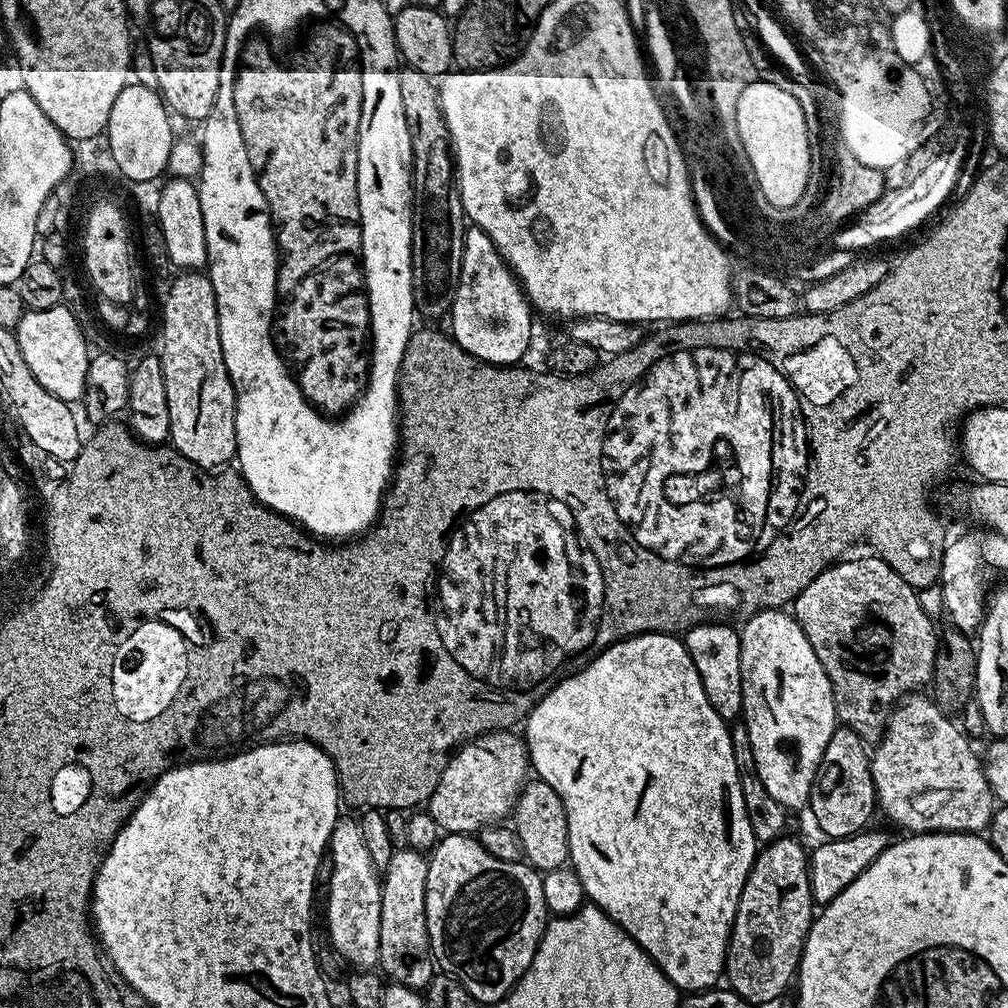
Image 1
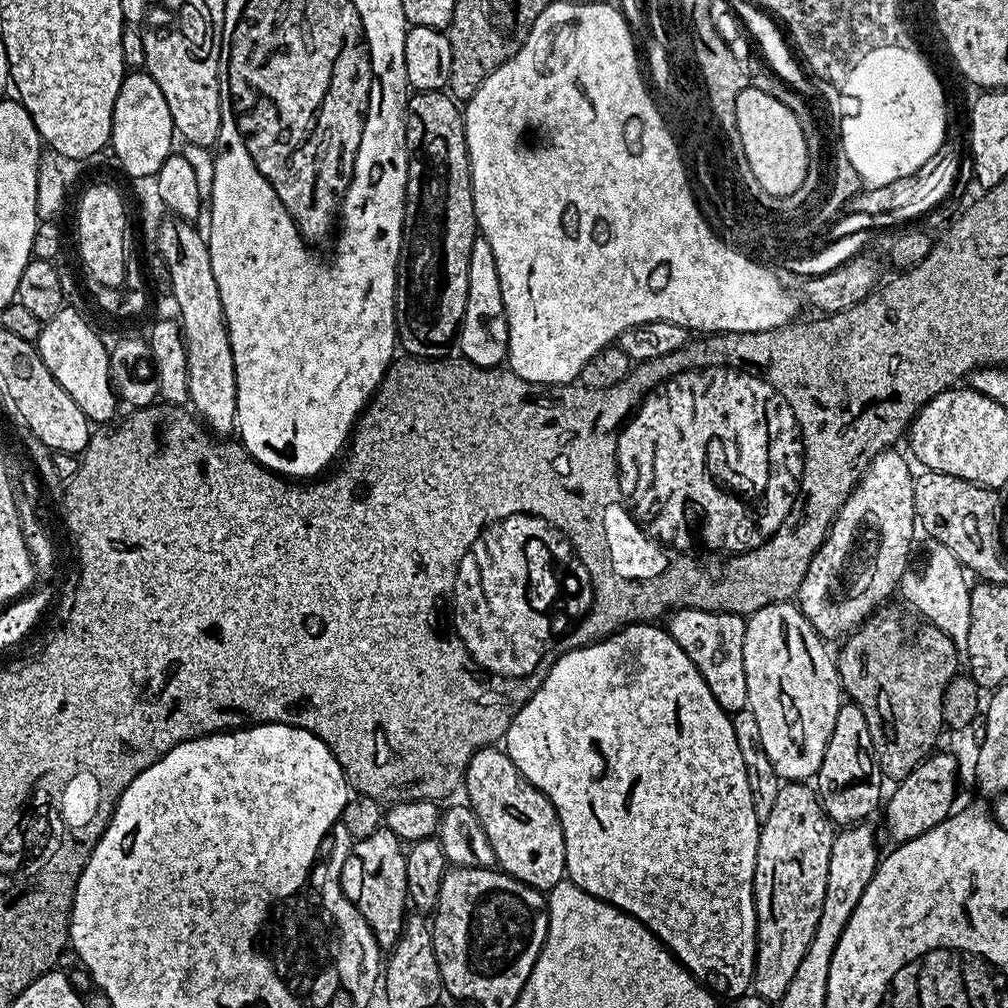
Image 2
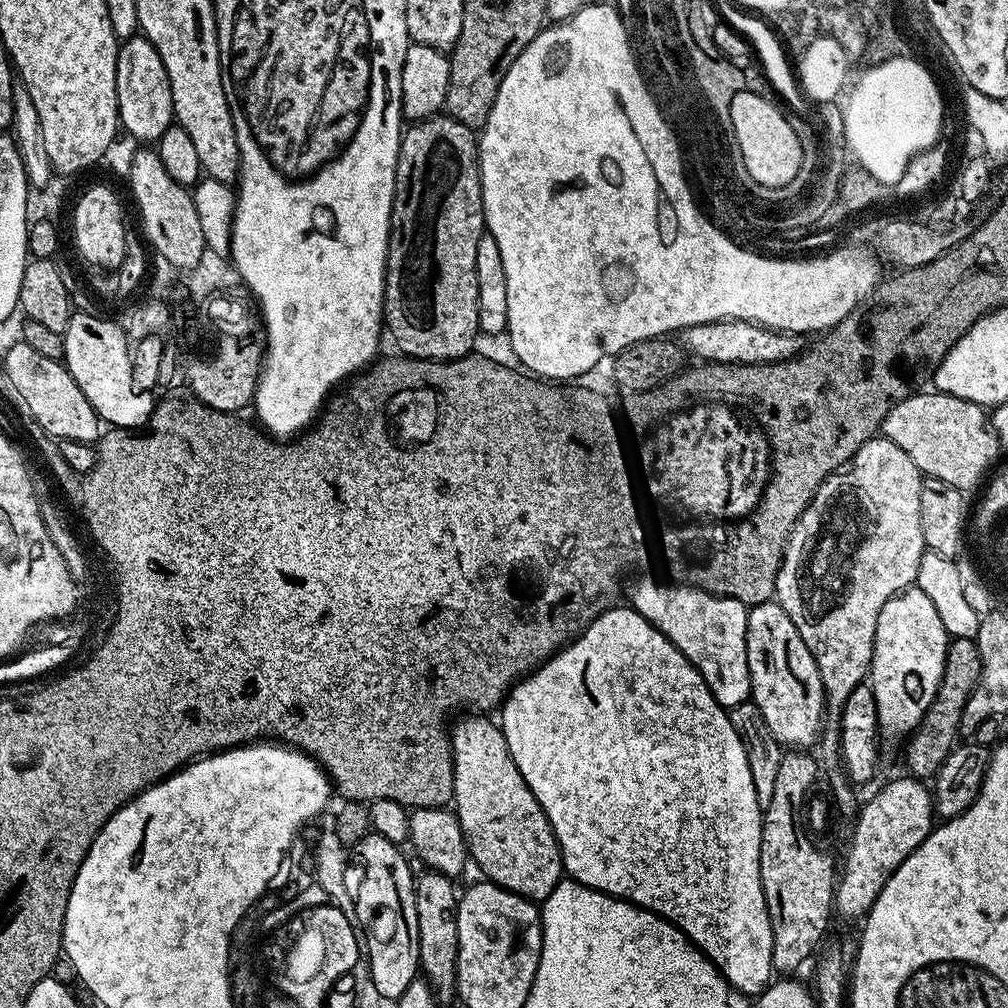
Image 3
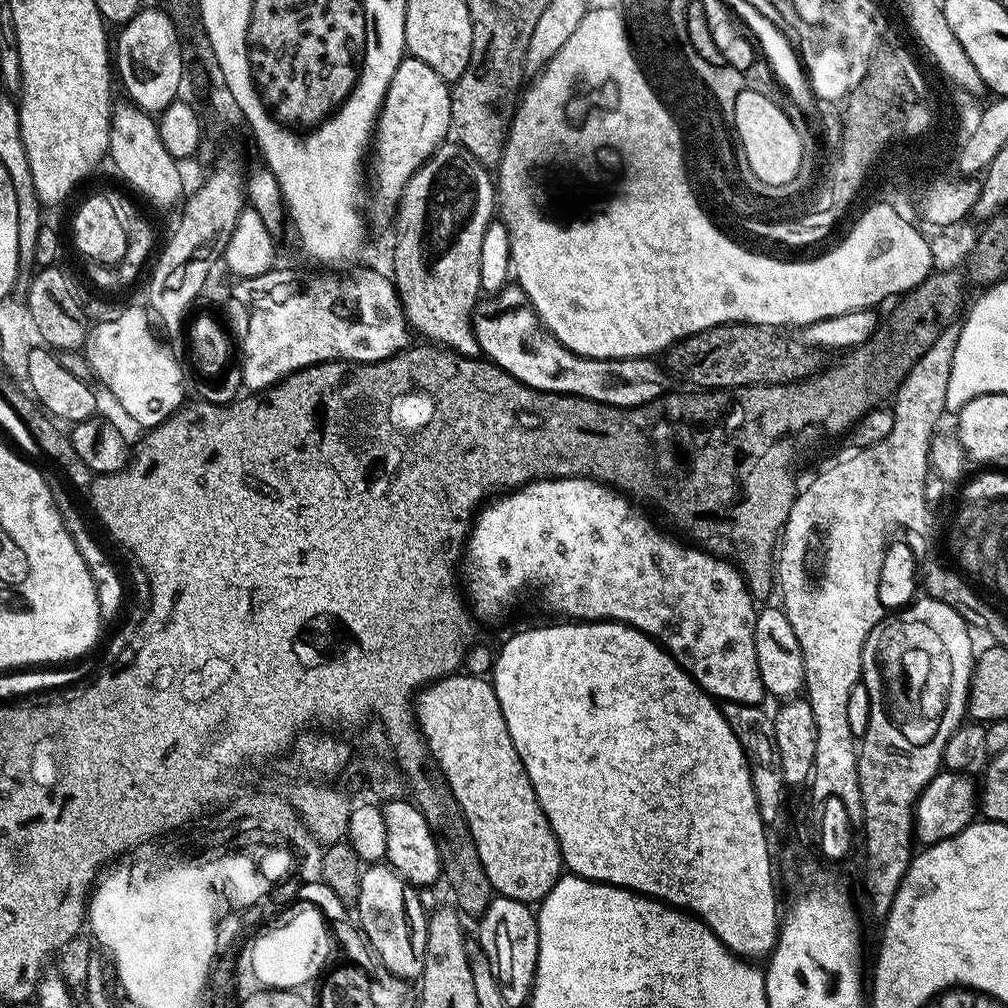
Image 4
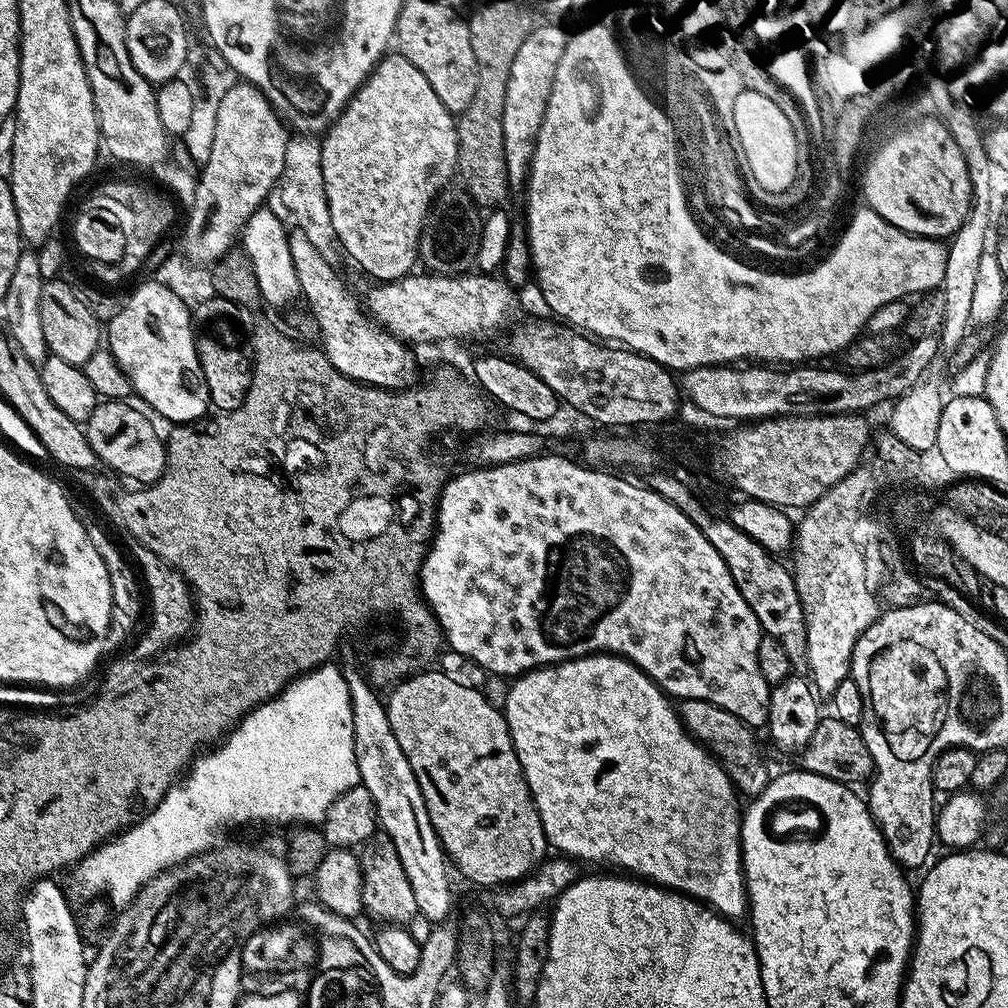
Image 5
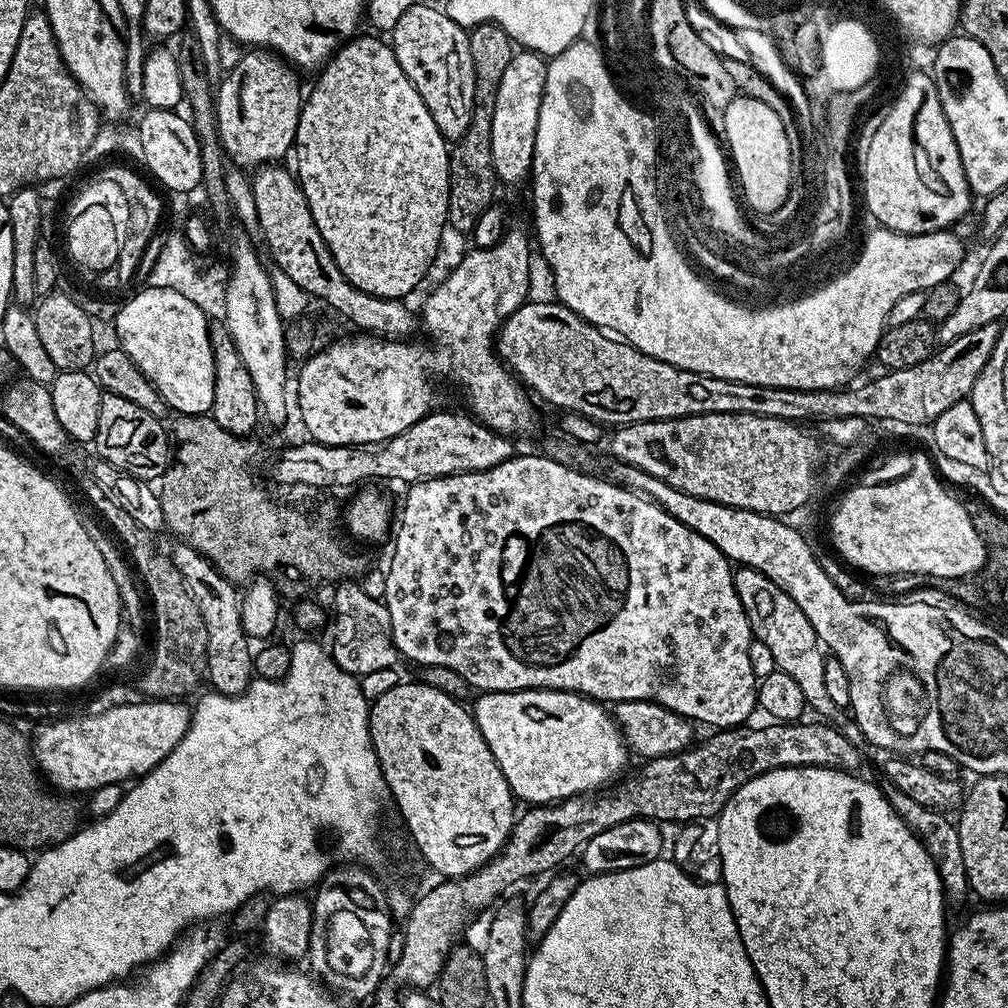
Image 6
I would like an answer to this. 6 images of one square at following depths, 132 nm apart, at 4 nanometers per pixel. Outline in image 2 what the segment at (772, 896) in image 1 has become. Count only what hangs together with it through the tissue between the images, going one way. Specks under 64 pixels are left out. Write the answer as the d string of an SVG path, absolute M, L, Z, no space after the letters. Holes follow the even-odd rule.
M784 782L774 798L770 818L762 821L758 838L758 854L752 893L756 903L756 961L751 991L763 1000L778 1002L786 994L798 965L806 958L806 950L814 938L818 918L822 918L822 898L826 898L826 874L830 870L830 850L834 825L813 785L808 782Z

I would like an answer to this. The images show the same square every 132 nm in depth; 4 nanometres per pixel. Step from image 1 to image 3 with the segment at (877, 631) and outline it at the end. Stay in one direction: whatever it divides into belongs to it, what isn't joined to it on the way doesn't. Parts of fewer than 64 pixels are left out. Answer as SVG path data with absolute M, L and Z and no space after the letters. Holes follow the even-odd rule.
M953 639L948 646L948 657L942 674L942 682L934 702L926 710L920 727L907 737L908 749L904 752L904 760L908 763L907 771L917 778L932 778L954 748L952 739L957 739L960 726L960 715L967 704L976 683L979 682L982 662L975 639Z

